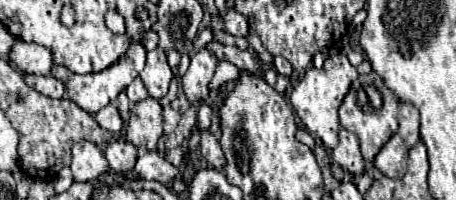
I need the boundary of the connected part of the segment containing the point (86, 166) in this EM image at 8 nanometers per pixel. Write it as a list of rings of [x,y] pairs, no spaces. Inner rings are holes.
[[[78,142],[72,148],[72,164],[76,182],[96,182],[98,176],[104,176],[106,172],[112,174],[108,168],[108,162],[104,158],[104,152],[94,146],[92,142]]]

